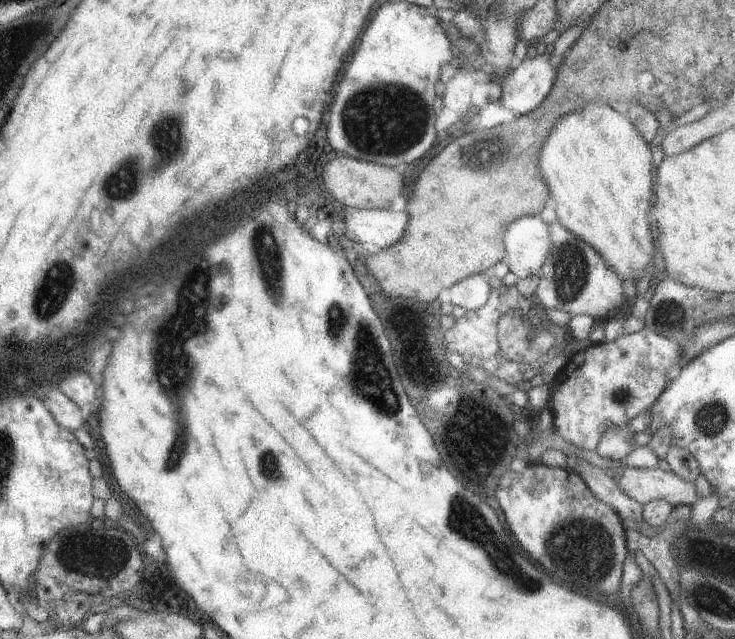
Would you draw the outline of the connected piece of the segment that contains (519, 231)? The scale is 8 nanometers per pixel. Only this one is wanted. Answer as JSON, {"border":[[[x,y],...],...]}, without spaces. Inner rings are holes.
{"border":[[[523,216],[505,228],[502,261],[518,279],[538,275],[549,253],[548,229],[537,216]]]}

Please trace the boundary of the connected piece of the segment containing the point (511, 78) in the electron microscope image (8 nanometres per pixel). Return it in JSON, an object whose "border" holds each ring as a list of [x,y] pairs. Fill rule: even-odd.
{"border":[[[535,47],[521,62],[516,62],[501,82],[500,106],[517,116],[534,110],[549,93],[558,68],[550,62],[550,48]]]}

